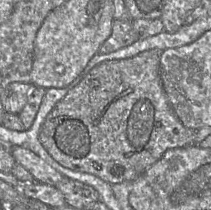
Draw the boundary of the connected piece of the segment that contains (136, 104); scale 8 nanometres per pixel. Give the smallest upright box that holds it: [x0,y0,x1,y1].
[39,50,195,184]

